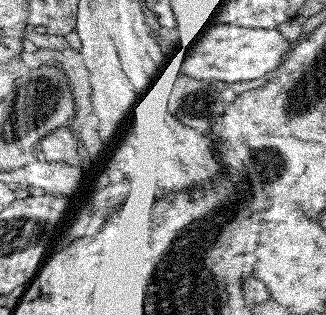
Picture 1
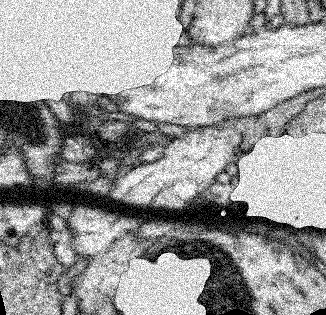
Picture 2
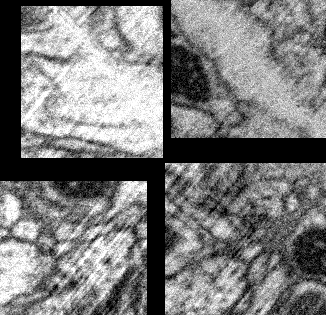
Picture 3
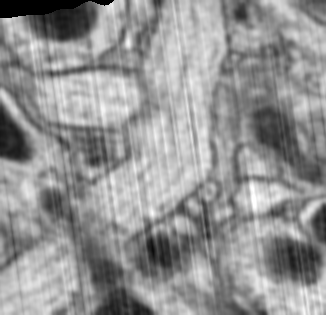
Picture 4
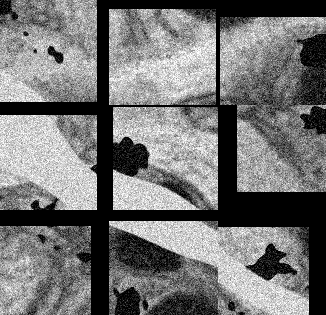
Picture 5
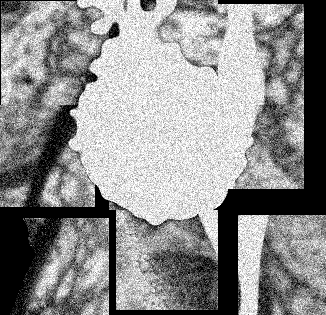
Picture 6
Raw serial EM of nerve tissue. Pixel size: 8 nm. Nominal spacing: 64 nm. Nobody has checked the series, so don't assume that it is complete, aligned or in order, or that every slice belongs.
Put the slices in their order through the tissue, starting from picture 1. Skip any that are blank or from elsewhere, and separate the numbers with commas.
1, 4, 6, 5, 2, 3

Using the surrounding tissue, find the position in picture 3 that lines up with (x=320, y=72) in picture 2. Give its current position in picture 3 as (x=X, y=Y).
(x=66, y=119)

